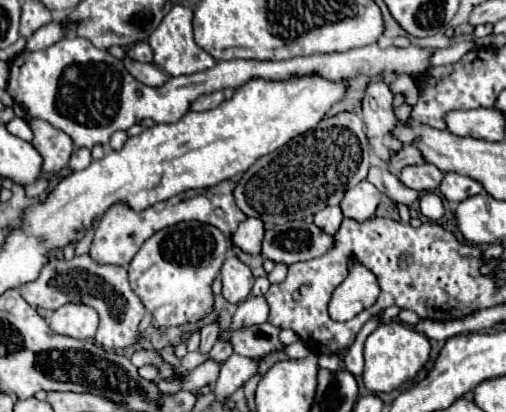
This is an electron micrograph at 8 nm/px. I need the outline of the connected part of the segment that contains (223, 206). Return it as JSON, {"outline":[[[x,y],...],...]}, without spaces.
{"outline":[[[223,181],[215,187],[207,187],[207,189],[197,189],[187,193],[187,199],[181,201],[181,197],[171,199],[167,203],[159,203],[153,205],[141,213],[129,209],[127,205],[113,205],[99,221],[97,229],[95,229],[95,237],[91,243],[91,251],[89,257],[93,257],[93,261],[101,263],[101,265],[121,265],[127,267],[129,261],[133,259],[133,255],[139,251],[139,247],[159,229],[181,223],[181,221],[201,221],[201,223],[209,223],[215,225],[217,229],[221,229],[227,237],[231,237],[237,229],[237,225],[245,219],[245,215],[241,213],[241,209],[235,205],[233,199],[233,183],[231,181]]]}

